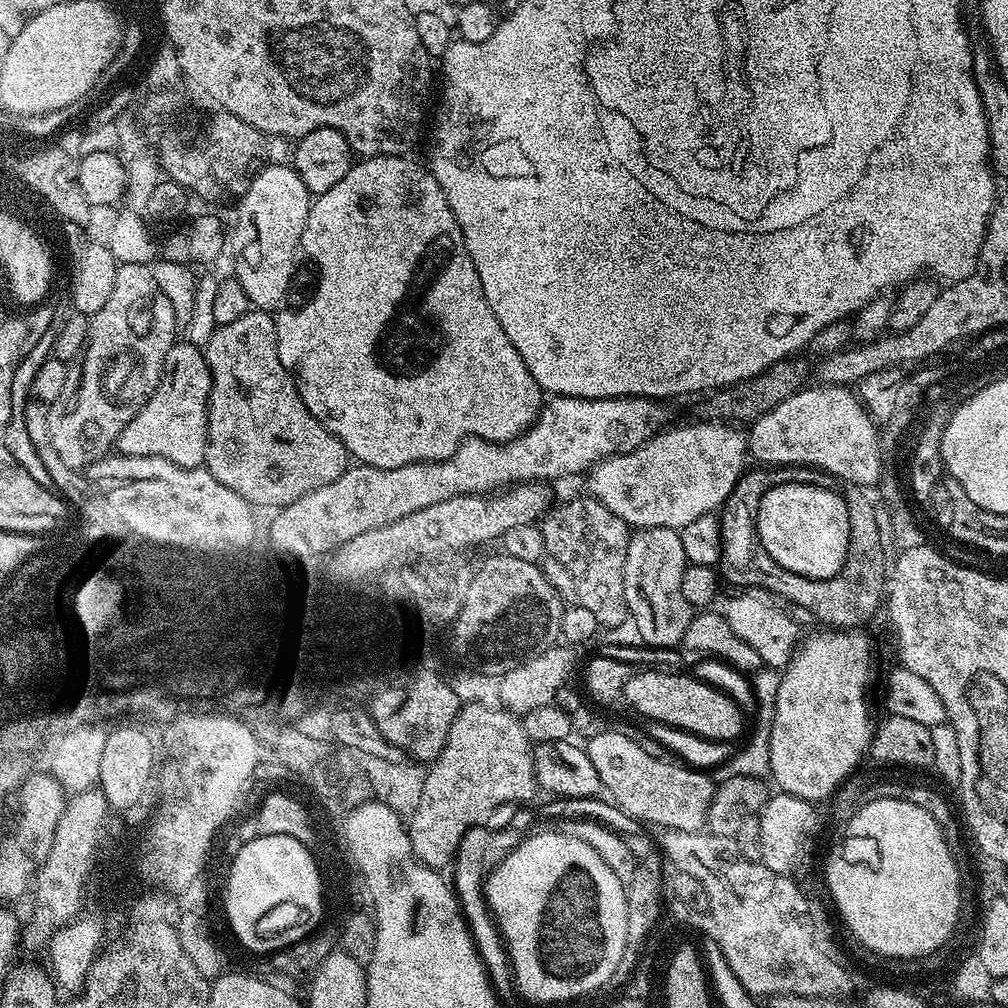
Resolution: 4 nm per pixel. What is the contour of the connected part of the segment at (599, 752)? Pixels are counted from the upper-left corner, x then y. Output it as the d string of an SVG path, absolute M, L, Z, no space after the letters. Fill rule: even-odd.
M615 730L587 737L586 751L594 770L598 770L601 789L609 792L611 803L633 820L657 824L660 830L698 832L705 827L714 791L714 781L707 771L659 760L638 741Z

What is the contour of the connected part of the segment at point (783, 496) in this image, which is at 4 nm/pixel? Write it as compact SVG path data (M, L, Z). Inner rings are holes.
M782 484L766 490L762 506L758 506L757 530L760 544L766 548L770 558L774 558L774 562L793 574L800 575L801 572L809 576L812 582L838 575L846 562L847 543L850 542L850 514L845 497L837 492L814 484Z

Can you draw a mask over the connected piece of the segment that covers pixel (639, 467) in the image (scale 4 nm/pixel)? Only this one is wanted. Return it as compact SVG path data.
M698 420L696 424L688 424L680 428L675 426L665 429L664 432L656 435L638 448L638 450L628 451L626 454L612 455L610 458L603 459L595 467L589 469L586 479L588 479L587 491L593 499L600 500L608 510L626 521L628 526L633 529L638 528L674 528L682 529L694 518L711 515L715 513L723 504L730 492L744 474L748 464L747 435L735 425L728 425L721 421Z

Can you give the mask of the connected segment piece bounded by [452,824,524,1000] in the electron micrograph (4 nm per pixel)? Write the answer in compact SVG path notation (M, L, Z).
M516 824L507 825L505 828L491 828L487 825L474 826L467 830L459 842L455 859L452 863L454 878L452 888L457 897L461 911L472 933L476 951L483 961L488 972L488 977L493 984L497 997L502 1000L514 993L514 978L511 971L511 963L508 959L507 947L503 942L499 929L487 906L485 894L486 877L497 867L499 862L505 859L520 844L524 833Z

